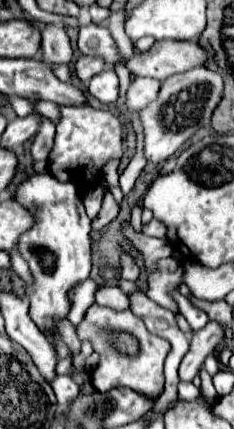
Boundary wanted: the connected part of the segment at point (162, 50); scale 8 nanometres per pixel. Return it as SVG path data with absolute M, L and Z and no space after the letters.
M160 40L148 52L142 52L136 58L130 58L128 68L136 76L148 76L156 80L166 80L174 74L182 74L186 70L206 66L208 52L196 40L174 42Z

